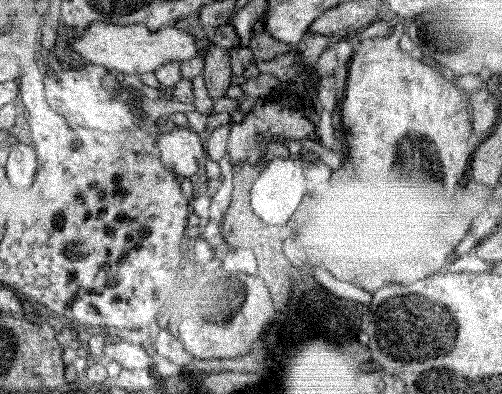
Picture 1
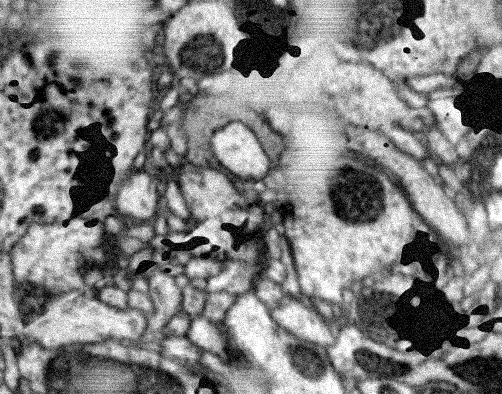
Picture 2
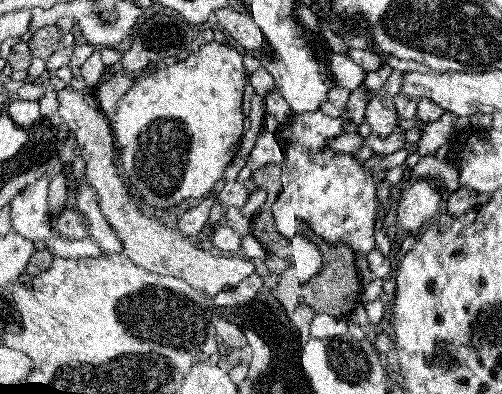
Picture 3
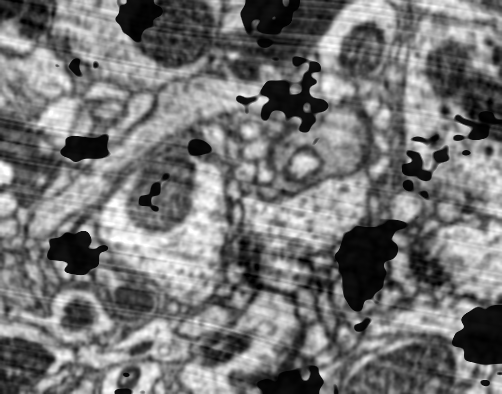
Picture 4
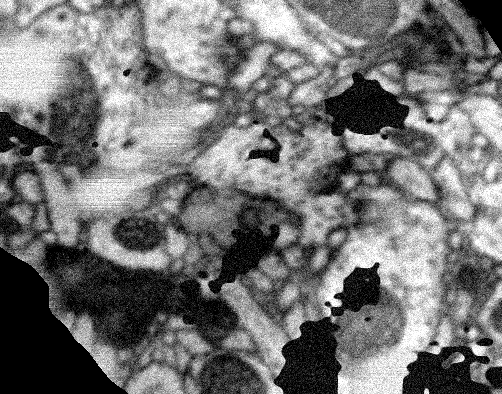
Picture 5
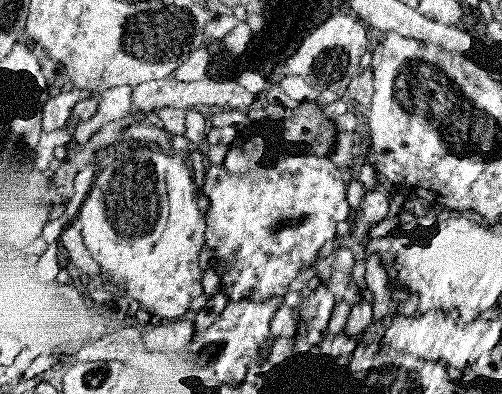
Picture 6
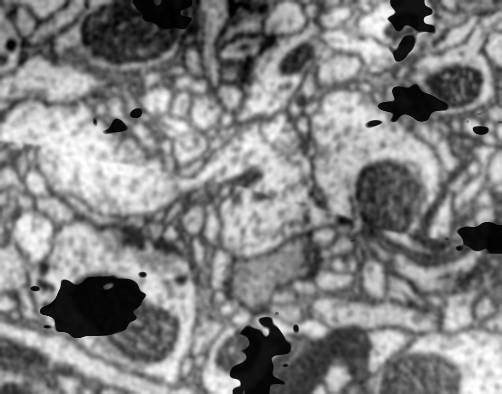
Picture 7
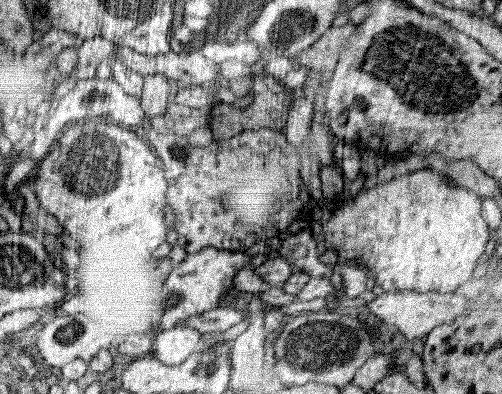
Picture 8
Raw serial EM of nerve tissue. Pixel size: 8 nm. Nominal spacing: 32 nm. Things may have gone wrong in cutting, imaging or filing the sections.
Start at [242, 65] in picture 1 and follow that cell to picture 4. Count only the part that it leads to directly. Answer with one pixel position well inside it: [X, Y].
[328, 314]

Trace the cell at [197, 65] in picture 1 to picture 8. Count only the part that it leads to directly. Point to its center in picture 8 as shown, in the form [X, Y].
[298, 280]

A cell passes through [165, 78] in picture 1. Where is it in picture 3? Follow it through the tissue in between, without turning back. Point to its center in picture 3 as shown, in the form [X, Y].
[429, 111]

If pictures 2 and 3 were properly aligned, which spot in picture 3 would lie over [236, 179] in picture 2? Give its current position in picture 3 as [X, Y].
[309, 226]

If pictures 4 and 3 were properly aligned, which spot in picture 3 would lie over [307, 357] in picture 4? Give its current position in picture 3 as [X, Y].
[338, 55]

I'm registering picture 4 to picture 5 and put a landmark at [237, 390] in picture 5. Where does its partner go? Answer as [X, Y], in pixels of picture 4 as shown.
[175, 35]

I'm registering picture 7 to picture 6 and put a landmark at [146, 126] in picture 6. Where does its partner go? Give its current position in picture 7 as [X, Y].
[425, 282]

